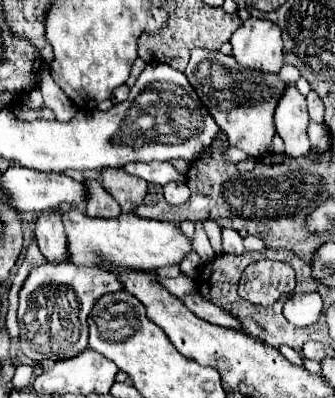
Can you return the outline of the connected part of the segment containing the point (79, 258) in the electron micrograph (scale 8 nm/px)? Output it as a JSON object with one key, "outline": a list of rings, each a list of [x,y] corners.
{"outline":[[[72,208],[62,216],[70,262],[78,266],[118,266],[118,268],[138,268],[152,272],[162,266],[180,264],[184,256],[188,256],[192,248],[192,240],[184,236],[180,226],[172,222],[148,220],[136,214],[120,214],[118,218],[90,218],[88,214]]]}

